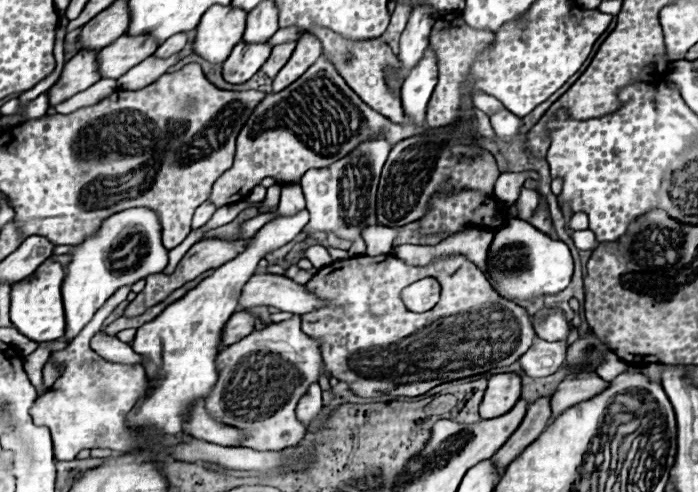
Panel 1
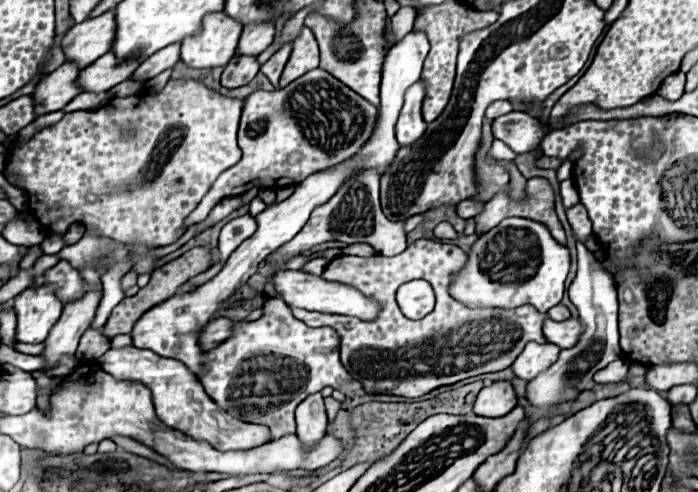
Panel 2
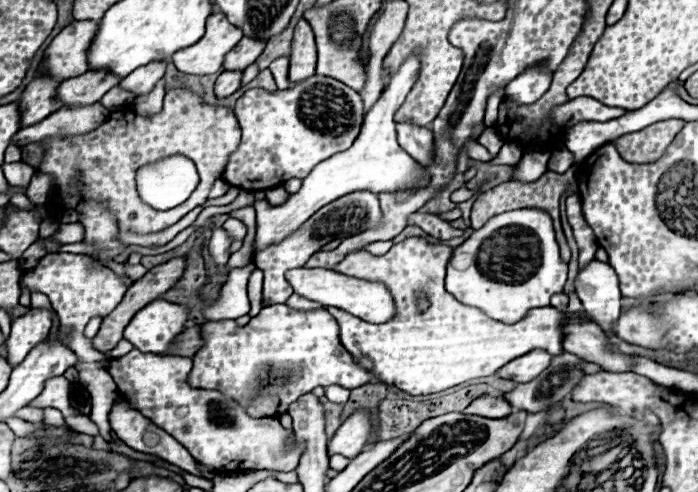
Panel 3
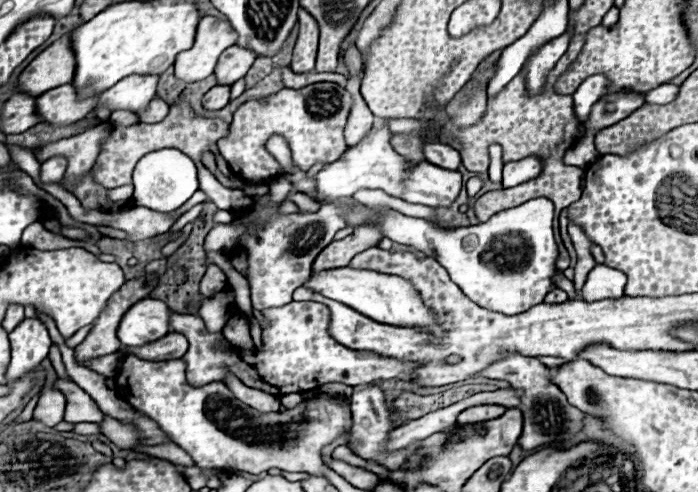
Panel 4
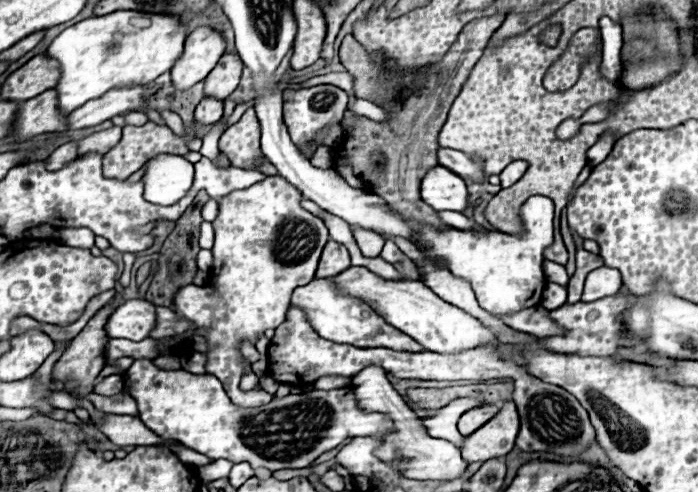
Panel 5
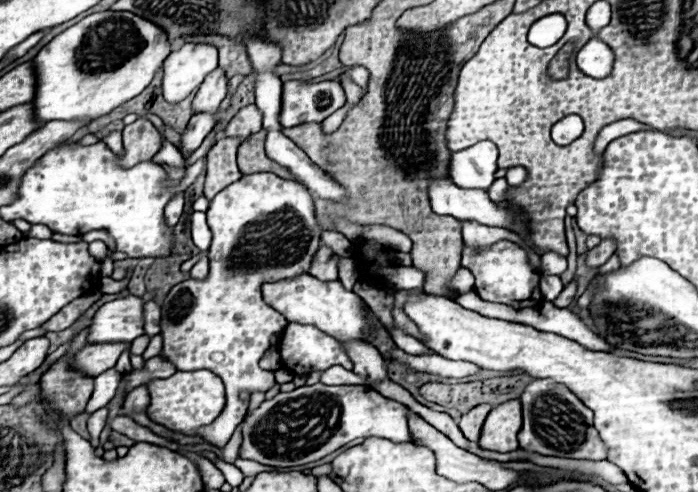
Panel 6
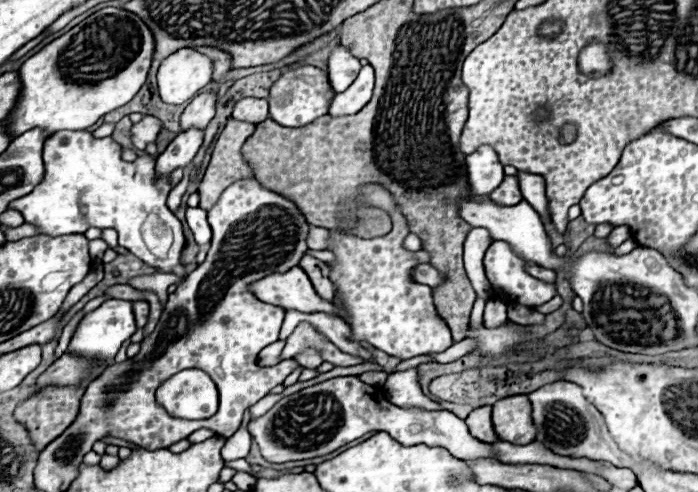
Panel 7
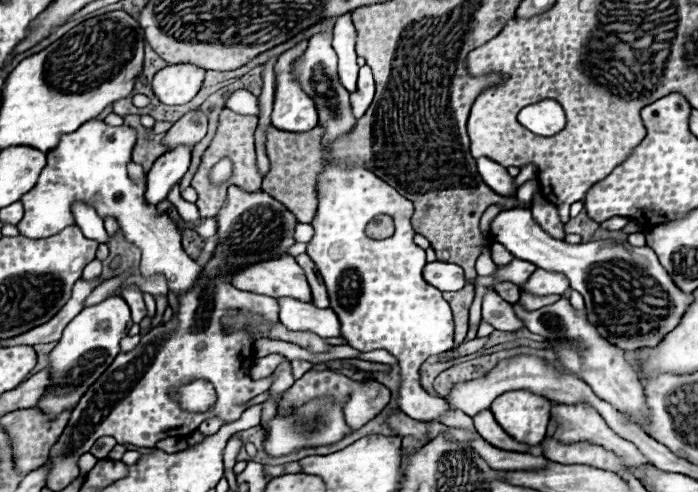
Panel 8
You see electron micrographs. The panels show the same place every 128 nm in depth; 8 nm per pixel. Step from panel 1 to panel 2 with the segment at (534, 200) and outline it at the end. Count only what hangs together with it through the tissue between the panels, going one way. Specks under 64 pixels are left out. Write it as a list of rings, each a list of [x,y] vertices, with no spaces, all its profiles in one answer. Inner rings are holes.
[[[496,160],[496,162],[510,172],[510,186],[512,186],[510,196],[512,196],[512,198],[522,198],[522,188],[524,188],[524,180],[526,180],[526,178],[518,172],[518,168],[516,168],[512,162],[508,162],[508,160]]]

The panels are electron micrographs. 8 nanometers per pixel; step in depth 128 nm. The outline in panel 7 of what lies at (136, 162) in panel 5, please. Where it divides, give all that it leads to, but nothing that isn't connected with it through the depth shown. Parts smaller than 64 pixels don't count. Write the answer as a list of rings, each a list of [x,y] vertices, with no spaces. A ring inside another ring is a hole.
[[[144,116],[142,122],[138,122],[138,124],[132,126],[132,144],[138,150],[144,150],[148,142],[156,140],[160,128],[162,128],[160,120],[156,120],[154,116]]]

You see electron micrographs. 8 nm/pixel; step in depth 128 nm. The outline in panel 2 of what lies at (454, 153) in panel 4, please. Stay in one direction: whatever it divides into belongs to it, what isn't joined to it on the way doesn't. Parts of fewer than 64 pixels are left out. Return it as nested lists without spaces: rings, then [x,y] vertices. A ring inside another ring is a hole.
[[[416,82],[404,96],[404,106],[396,124],[396,138],[400,146],[414,144],[428,128],[422,120],[422,100],[424,100],[424,84]]]

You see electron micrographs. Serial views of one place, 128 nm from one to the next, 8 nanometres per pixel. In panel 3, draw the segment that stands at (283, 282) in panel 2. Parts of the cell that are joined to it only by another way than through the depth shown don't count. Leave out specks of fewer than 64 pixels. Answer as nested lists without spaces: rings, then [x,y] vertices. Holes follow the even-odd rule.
[[[298,268],[296,272],[288,272],[288,282],[292,284],[296,294],[300,294],[308,300],[320,302],[326,308],[334,306],[334,308],[346,310],[346,312],[350,312],[366,322],[372,322],[372,324],[382,324],[396,316],[396,302],[394,302],[390,290],[386,288],[386,284],[382,284],[382,282],[360,280],[360,278],[346,276],[346,274],[340,274],[334,270],[326,270],[326,268],[312,268],[312,270]]]

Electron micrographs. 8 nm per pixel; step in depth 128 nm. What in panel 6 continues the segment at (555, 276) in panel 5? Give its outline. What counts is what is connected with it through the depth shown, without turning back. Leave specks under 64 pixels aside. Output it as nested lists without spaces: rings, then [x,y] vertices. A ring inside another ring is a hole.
[[[546,252],[542,254],[542,272],[548,274],[556,274],[560,276],[566,270],[566,258],[556,254],[556,252]]]

